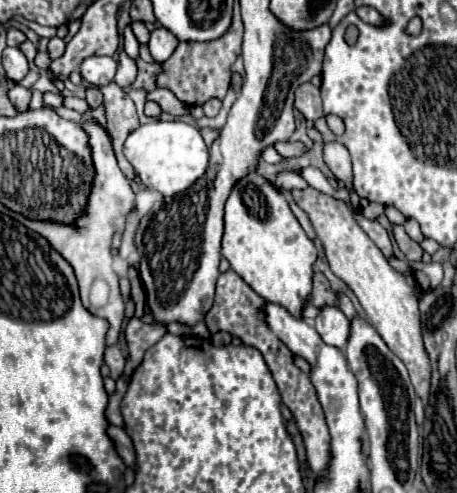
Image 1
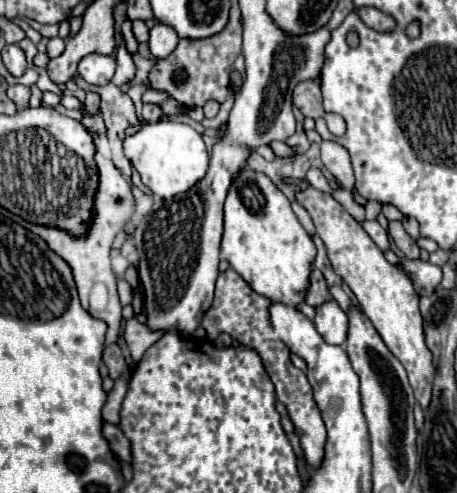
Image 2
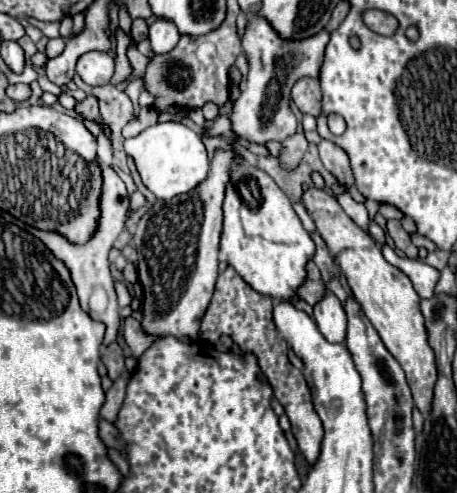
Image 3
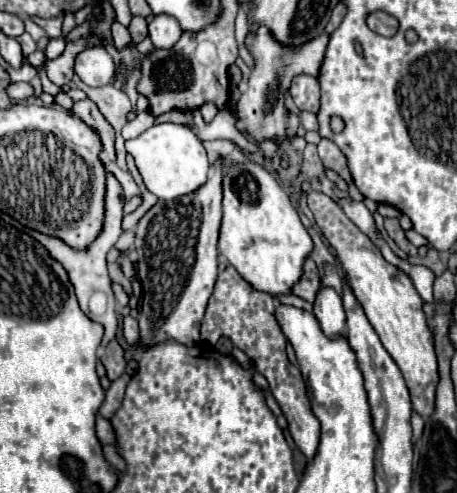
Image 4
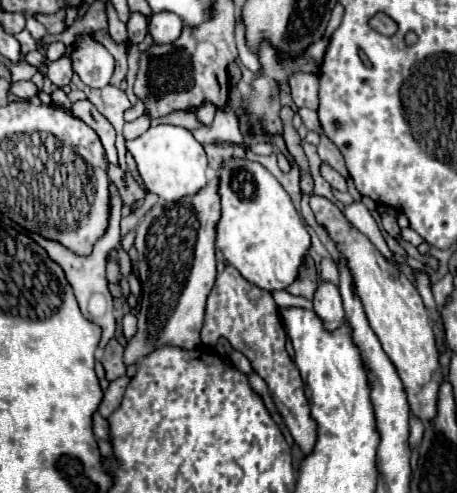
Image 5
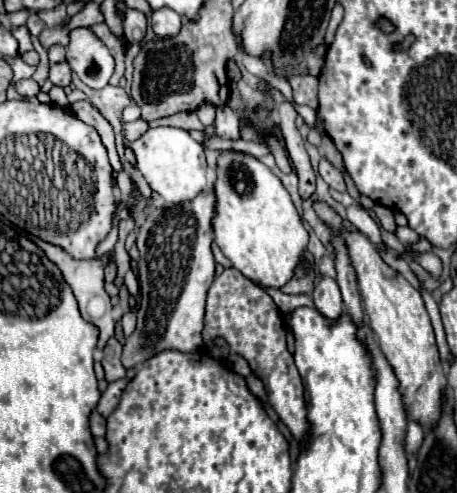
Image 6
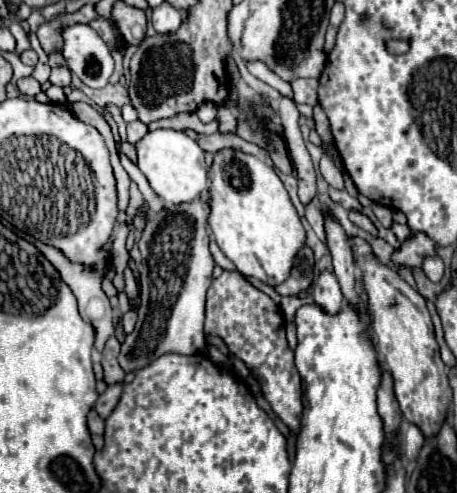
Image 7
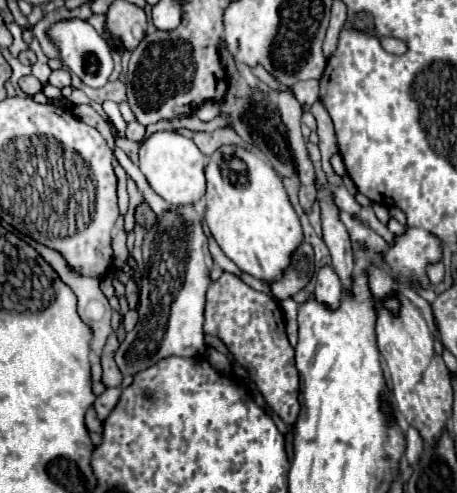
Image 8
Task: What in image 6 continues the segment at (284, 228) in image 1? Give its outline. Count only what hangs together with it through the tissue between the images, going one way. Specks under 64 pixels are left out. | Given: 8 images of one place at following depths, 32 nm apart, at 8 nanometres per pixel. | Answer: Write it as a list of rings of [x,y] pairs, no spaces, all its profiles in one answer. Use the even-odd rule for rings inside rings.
[[[226,152],[218,158],[216,178],[218,214],[214,218],[214,242],[222,254],[248,280],[262,288],[282,288],[308,246],[308,232],[282,182],[256,158]]]

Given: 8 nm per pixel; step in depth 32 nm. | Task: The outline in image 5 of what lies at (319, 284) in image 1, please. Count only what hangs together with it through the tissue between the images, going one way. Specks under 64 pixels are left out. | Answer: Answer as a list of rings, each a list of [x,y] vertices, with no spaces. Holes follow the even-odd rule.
[[[306,256],[306,260],[302,262],[300,266],[300,274],[296,278],[294,284],[290,284],[286,290],[294,296],[302,296],[302,298],[308,298],[312,300],[314,292],[318,288],[318,274],[316,274],[316,266],[314,266],[314,260],[310,256]]]

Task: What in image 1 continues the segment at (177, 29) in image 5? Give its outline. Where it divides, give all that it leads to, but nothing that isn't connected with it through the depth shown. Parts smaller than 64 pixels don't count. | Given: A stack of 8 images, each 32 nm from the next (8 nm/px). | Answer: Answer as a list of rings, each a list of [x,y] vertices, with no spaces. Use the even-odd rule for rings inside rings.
[[[156,28],[150,36],[150,42],[148,42],[150,54],[158,64],[164,64],[164,60],[168,60],[168,56],[172,56],[176,46],[178,46],[178,40],[166,28]]]

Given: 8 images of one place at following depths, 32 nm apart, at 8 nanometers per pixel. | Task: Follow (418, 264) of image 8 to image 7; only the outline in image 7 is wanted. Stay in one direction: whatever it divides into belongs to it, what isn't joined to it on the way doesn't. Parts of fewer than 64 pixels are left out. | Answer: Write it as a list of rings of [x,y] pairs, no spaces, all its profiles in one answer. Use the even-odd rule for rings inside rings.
[[[416,232],[412,240],[406,240],[402,244],[400,250],[396,250],[392,254],[392,260],[394,262],[400,262],[400,264],[406,264],[406,266],[422,266],[422,258],[426,254],[434,256],[434,250],[436,250],[436,244],[422,232]]]

